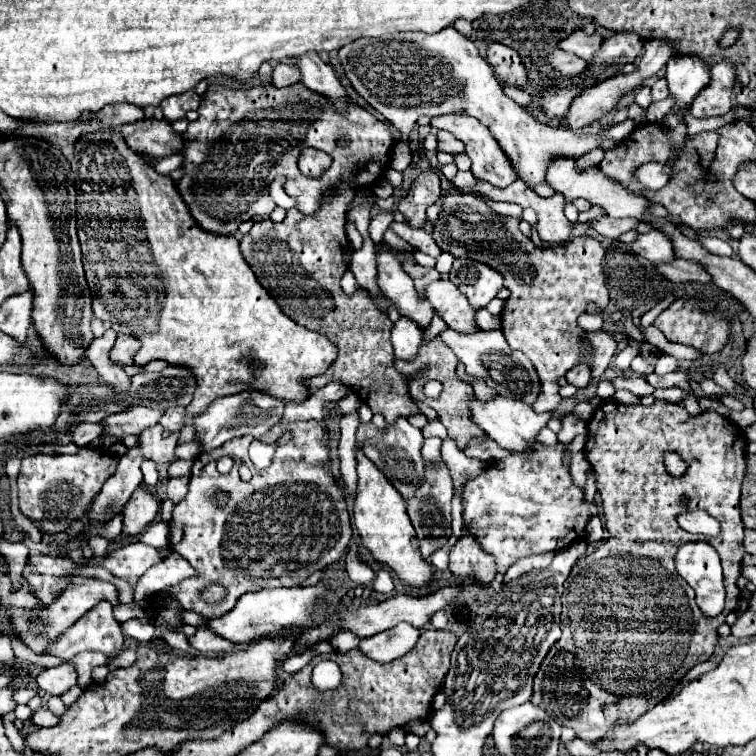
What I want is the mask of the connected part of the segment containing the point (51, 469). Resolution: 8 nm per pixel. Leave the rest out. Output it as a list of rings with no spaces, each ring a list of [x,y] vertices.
[[[83,446],[73,456],[29,456],[23,458],[21,472],[17,476],[19,486],[19,508],[21,512],[31,520],[41,520],[43,528],[41,532],[65,532],[73,520],[81,518],[81,514],[87,510],[91,498],[101,490],[103,482],[113,476],[113,470],[117,468],[117,456],[109,454],[107,450],[97,450]]]

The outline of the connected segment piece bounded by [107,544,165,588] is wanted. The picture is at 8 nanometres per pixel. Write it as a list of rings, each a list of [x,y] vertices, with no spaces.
[[[127,544],[125,548],[117,550],[113,558],[109,558],[107,568],[119,576],[121,580],[129,582],[131,588],[137,586],[137,580],[155,564],[163,562],[165,558],[159,556],[159,550],[147,544]]]

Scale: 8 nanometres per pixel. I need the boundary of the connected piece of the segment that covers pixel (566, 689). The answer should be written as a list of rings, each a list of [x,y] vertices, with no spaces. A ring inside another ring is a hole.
[[[655,400],[651,406],[643,406],[643,404],[621,404],[621,402],[605,402],[601,404],[593,418],[589,420],[587,424],[589,432],[587,432],[587,444],[585,444],[585,456],[587,460],[591,462],[591,466],[595,468],[597,472],[597,490],[601,494],[601,500],[603,500],[603,514],[605,514],[605,520],[609,520],[607,524],[607,540],[603,546],[591,550],[585,558],[581,558],[581,562],[577,562],[569,574],[569,582],[565,582],[565,592],[563,592],[563,602],[565,602],[565,614],[561,616],[561,638],[549,648],[545,660],[541,662],[541,668],[539,672],[535,674],[535,682],[533,682],[533,696],[531,696],[531,702],[535,706],[539,706],[541,710],[545,710],[547,714],[553,714],[555,722],[561,724],[561,726],[567,726],[567,728],[573,728],[577,738],[585,740],[585,742],[601,742],[609,730],[613,730],[613,726],[619,722],[619,720],[625,720],[625,722],[635,722],[641,714],[645,714],[645,710],[653,708],[655,704],[659,704],[665,696],[671,694],[671,688],[675,686],[675,682],[685,676],[693,666],[697,666],[699,662],[705,662],[711,654],[713,654],[713,648],[715,648],[715,642],[717,642],[717,626],[725,622],[725,616],[737,608],[739,604],[739,588],[737,588],[737,594],[735,594],[735,582],[741,574],[741,548],[743,548],[743,522],[741,522],[741,516],[739,516],[739,490],[741,490],[741,482],[743,482],[743,476],[745,476],[745,452],[747,452],[747,438],[745,438],[745,432],[735,424],[731,424],[727,418],[723,418],[721,414],[717,412],[701,412],[697,416],[691,416],[683,406],[679,404],[673,404],[673,402],[667,402],[667,400]],[[665,452],[675,452],[683,458],[683,462],[687,464],[687,470],[683,476],[671,476],[665,468]],[[681,496],[687,496],[693,504],[693,510],[705,510],[709,512],[713,518],[721,520],[721,534],[719,538],[711,538],[707,540],[721,556],[721,564],[723,564],[723,576],[725,576],[725,590],[727,590],[727,602],[725,602],[725,608],[719,616],[715,618],[703,618],[701,616],[701,608],[697,606],[695,602],[695,592],[693,588],[689,588],[689,584],[677,574],[675,570],[675,554],[677,550],[685,544],[685,542],[691,542],[691,540],[703,540],[695,534],[689,534],[685,532],[679,524],[677,524],[677,516],[681,512],[681,506],[679,506],[679,498]]]

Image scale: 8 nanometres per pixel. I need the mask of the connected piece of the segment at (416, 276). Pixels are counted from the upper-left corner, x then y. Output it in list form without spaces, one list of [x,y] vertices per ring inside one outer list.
[[[403,262],[403,270],[413,278],[415,288],[417,288],[417,294],[419,294],[421,300],[427,300],[425,288],[427,288],[431,282],[435,282],[435,280],[441,278],[441,274],[439,274],[435,268],[425,268],[425,266],[419,266],[419,264],[415,264],[415,262]]]

